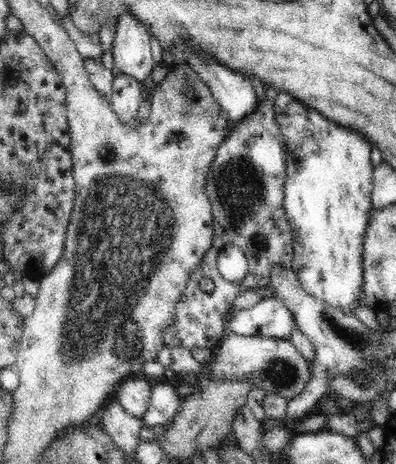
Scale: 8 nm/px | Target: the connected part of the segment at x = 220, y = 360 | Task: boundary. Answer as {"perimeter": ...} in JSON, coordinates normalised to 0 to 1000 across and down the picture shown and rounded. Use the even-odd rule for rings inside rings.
{"perimeter":[[[573,716],[535,752],[533,776],[520,782],[518,810],[545,823],[626,823],[641,836],[664,836],[732,862],[763,849],[783,819],[783,782],[732,737],[732,731],[609,726]]]}

